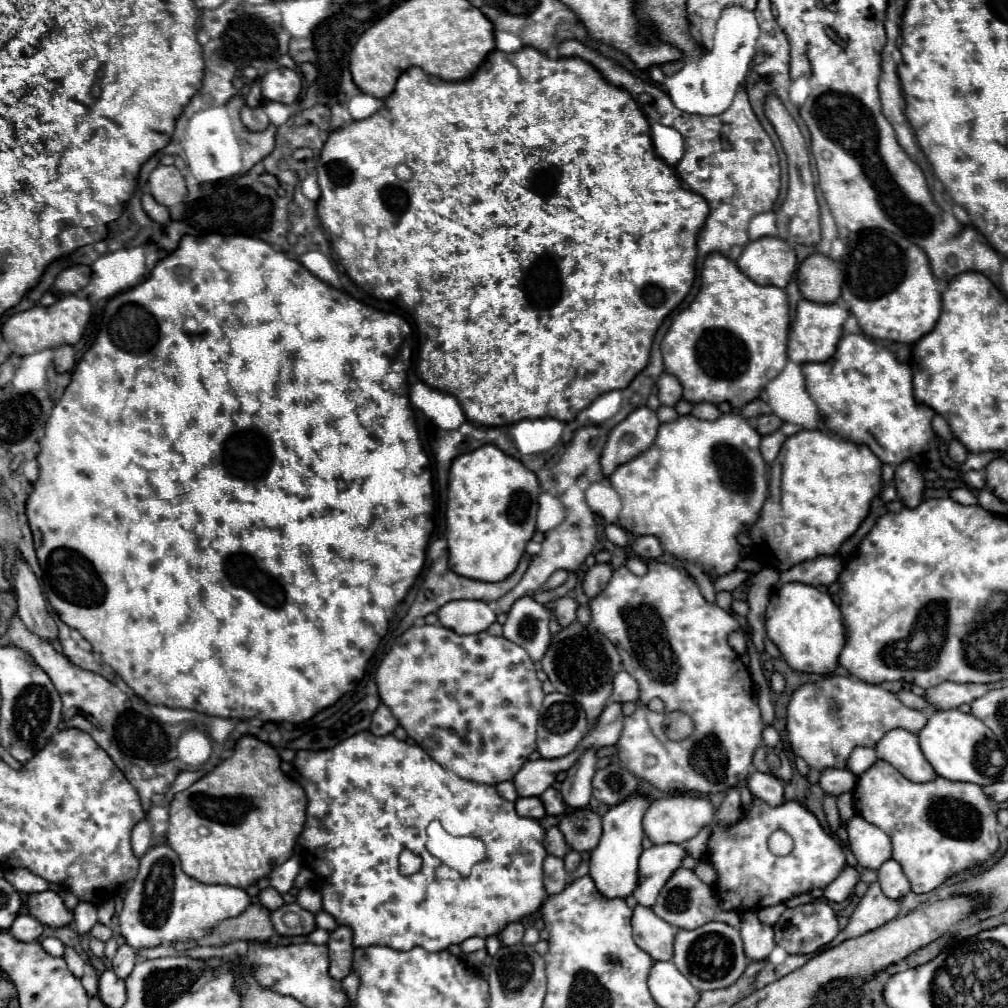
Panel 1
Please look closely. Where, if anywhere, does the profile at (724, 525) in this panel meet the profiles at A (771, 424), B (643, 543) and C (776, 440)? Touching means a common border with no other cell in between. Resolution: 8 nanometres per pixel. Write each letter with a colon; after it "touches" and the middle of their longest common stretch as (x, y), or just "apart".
A: touches (758, 432)
B: touches (656, 537)
C: touches (761, 453)

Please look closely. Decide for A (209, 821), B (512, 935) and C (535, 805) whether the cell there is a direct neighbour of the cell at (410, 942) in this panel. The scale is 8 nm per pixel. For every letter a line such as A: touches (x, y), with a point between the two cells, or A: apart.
A: touches (306, 806)
B: touches (506, 925)
C: touches (523, 816)

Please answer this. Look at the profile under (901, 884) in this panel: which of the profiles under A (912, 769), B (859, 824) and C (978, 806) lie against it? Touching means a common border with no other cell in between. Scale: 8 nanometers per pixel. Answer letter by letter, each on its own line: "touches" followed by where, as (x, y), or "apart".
A: apart
B: touches (883, 863)
C: touches (903, 871)

